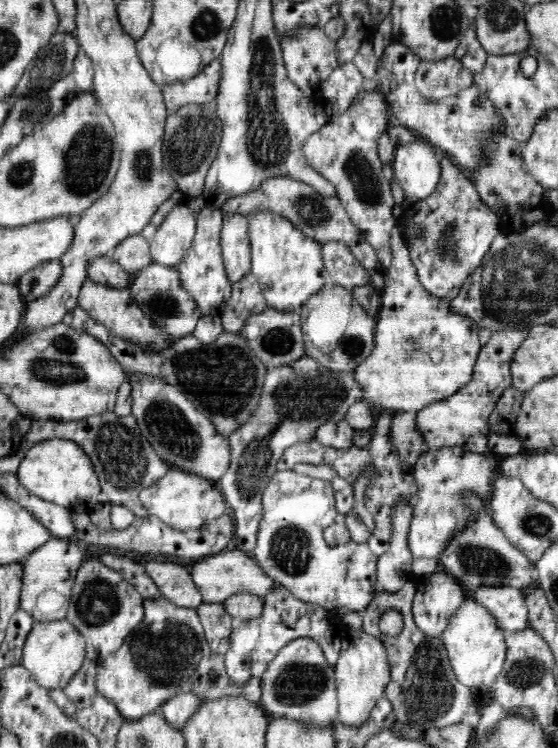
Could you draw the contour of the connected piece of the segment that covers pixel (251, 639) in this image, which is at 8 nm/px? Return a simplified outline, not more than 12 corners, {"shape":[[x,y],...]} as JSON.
{"shape":[[276,586],[262,614],[232,629],[224,656],[239,684],[261,677],[292,640],[314,640],[335,667],[334,612]]}

